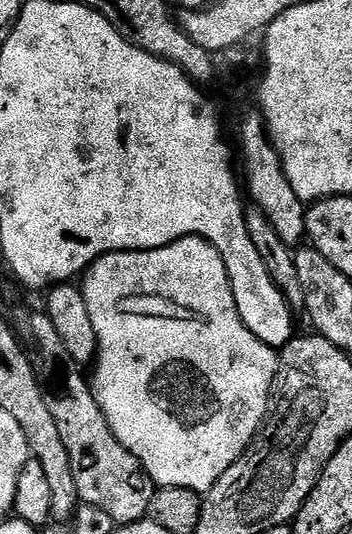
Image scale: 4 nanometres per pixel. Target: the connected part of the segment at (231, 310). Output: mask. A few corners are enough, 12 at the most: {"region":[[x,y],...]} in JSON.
{"region":[[195,235],[82,276],[91,392],[159,487],[210,491],[276,348]]}

